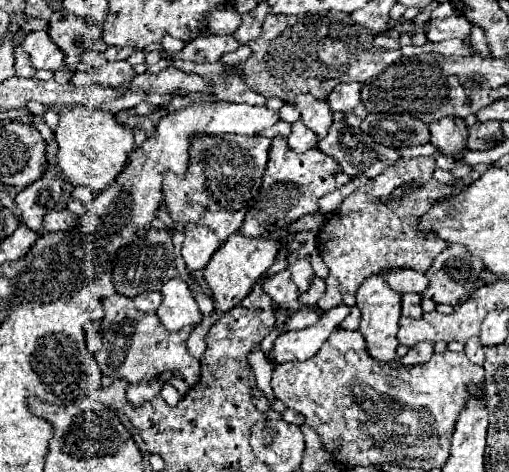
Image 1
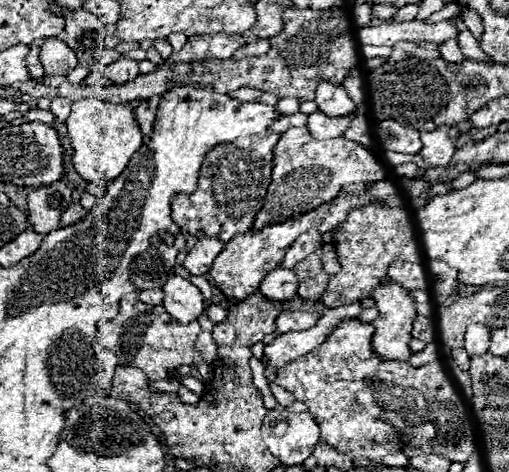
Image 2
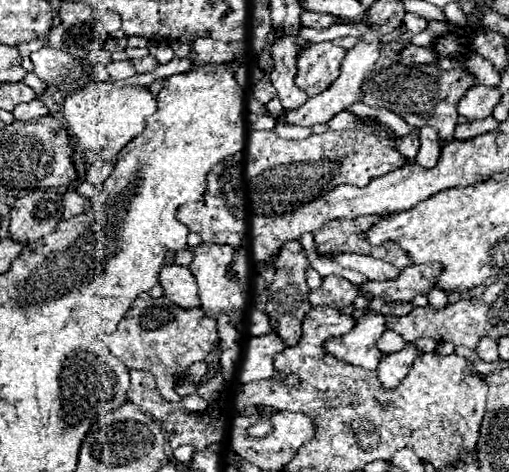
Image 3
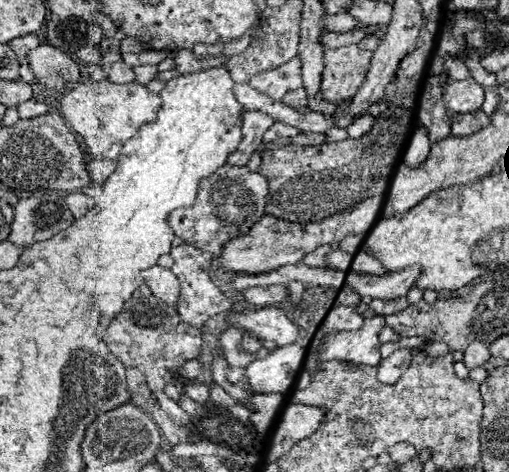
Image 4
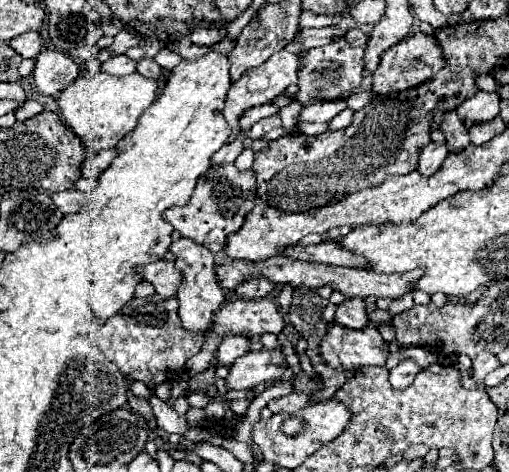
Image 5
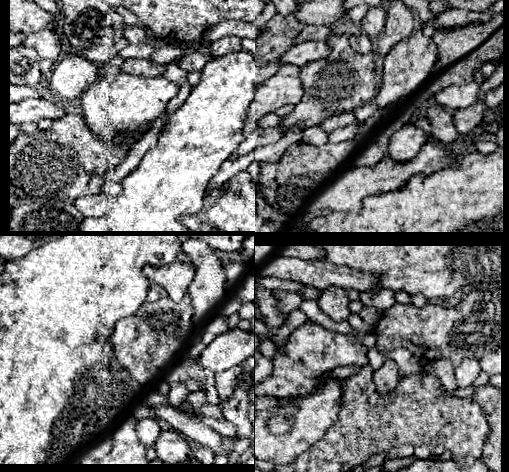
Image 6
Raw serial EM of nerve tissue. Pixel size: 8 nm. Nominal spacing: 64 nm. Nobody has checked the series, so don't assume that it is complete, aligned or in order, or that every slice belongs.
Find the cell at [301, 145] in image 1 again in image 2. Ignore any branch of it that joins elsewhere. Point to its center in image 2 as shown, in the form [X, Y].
[323, 126]

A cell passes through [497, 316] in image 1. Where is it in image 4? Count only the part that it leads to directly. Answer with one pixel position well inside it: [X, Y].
[477, 353]

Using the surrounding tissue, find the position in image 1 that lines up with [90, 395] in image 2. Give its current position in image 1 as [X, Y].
[83, 401]

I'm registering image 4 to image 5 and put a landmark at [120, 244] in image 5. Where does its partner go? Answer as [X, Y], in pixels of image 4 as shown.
[124, 247]

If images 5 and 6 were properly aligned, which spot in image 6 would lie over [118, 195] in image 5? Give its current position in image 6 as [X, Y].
[136, 199]

